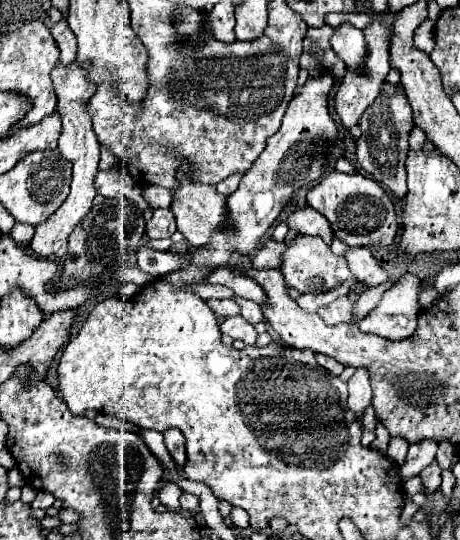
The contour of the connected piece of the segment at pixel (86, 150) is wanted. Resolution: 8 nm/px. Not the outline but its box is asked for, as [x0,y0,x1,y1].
[30,60,100,260]

